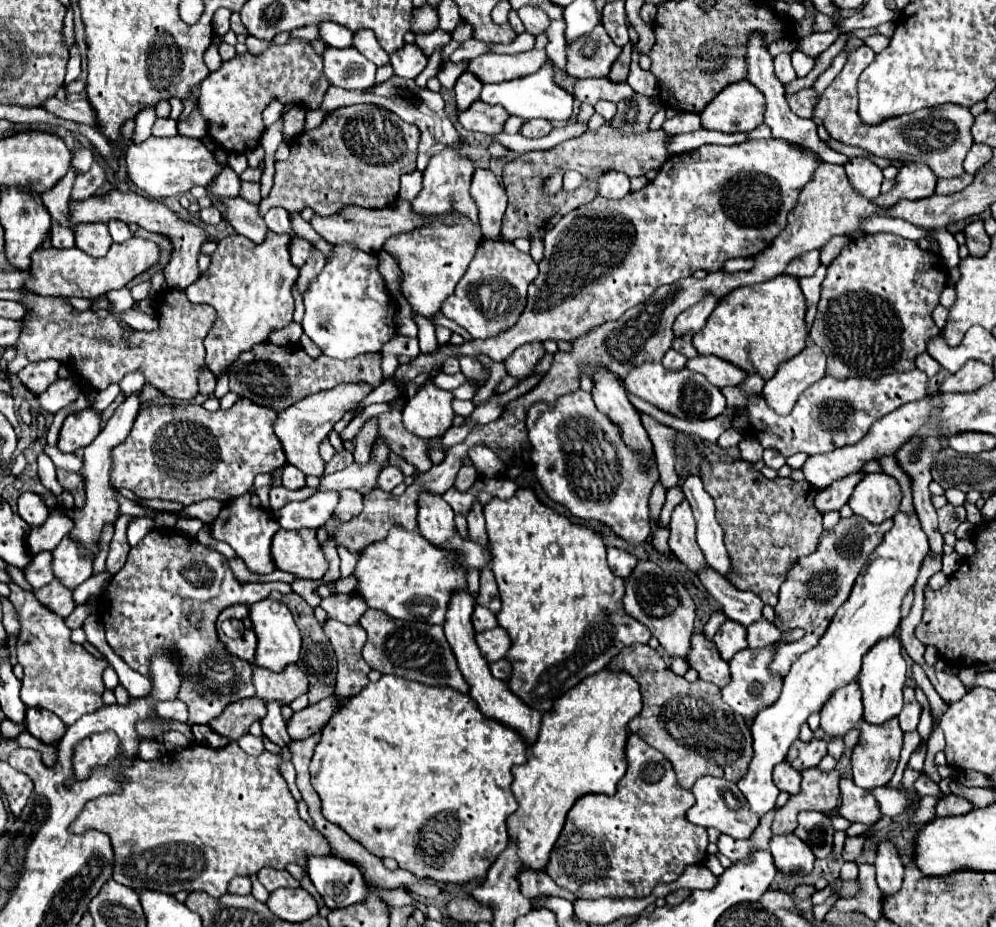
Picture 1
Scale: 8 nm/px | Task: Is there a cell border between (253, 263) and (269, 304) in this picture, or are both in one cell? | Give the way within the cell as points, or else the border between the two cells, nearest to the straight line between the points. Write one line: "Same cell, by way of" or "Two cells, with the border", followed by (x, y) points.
Same cell, by way of (261, 283)

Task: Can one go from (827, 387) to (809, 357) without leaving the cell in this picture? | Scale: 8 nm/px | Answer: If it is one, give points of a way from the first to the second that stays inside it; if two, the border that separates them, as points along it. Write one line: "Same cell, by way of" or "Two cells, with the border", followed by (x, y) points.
Two cells, with the border (780, 415), (791, 413), (791, 409), (794, 409), (802, 392), (818, 382), (818, 380), (824, 378), (825, 375)

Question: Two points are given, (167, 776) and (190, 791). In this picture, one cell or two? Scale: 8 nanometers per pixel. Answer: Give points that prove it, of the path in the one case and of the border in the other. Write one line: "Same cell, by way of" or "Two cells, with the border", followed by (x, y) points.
Same cell, by way of (177, 789)

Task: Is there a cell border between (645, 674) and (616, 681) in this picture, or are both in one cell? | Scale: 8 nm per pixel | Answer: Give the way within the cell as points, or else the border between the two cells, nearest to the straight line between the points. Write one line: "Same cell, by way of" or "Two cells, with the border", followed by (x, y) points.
Two cells, with the border (607, 668), (613, 671), (627, 672), (639, 684), (643, 708), (639, 716), (630, 720), (628, 724), (629, 733)

